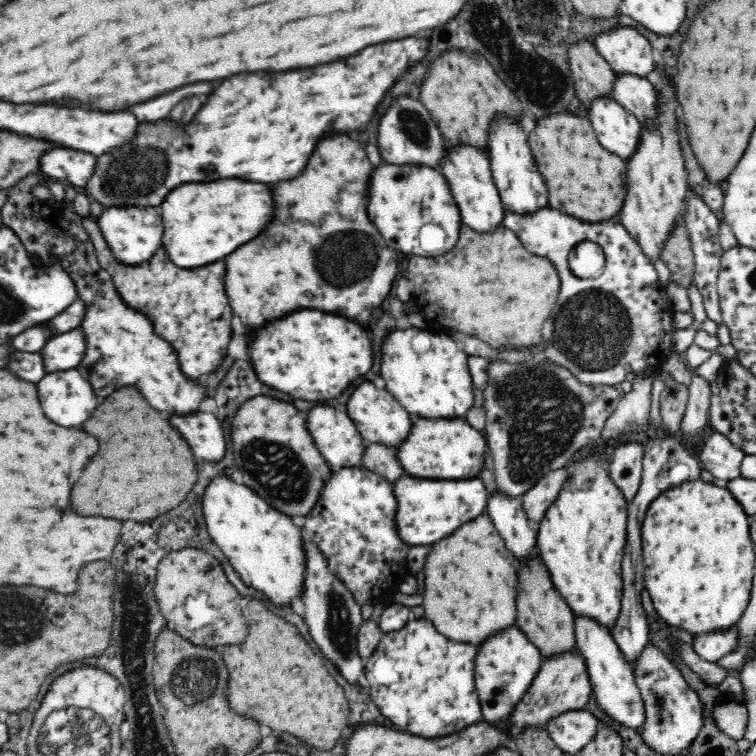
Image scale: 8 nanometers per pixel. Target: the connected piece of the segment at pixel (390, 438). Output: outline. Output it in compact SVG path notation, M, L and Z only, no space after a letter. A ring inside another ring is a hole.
M366 382L362 384L348 402L349 417L354 420L354 424L358 426L358 431L363 437L366 445L382 444L388 448L398 448L402 442L406 442L406 438L410 436L412 430L412 422L410 422L410 414L384 390L378 390L374 384Z

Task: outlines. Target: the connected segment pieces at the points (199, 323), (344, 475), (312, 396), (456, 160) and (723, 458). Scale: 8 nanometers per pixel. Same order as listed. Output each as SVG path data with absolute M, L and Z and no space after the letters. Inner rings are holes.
M65 201L60 211L64 219L82 226L93 242L98 262L107 270L114 286L128 307L152 316L154 328L160 336L172 343L178 351L180 367L188 378L198 379L201 374L214 372L224 362L232 338L232 310L224 292L226 262L214 262L202 268L176 268L168 258L164 246L156 254L137 265L128 265L116 258L98 224L90 217L81 217Z
M366 467L342 468L340 472L334 472L326 480L318 503L306 517L306 522L301 528L303 541L306 547L313 544L326 559L328 571L348 589L355 603L362 607L364 604L381 604L400 592L399 584L406 578L410 571L406 566L408 550L411 546L400 538L396 528L396 496L394 486L374 472L368 471Z
M316 310L296 312L260 330L252 340L252 360L258 378L298 400L326 402L344 394L374 364L374 348L368 332L350 320Z
M458 146L452 152L446 151L440 171L446 177L465 226L480 235L488 235L503 224L505 208L492 178L490 160L486 153L473 146Z
M719 432L714 433L706 442L700 454L704 470L727 482L741 478L741 463L744 458L744 453Z

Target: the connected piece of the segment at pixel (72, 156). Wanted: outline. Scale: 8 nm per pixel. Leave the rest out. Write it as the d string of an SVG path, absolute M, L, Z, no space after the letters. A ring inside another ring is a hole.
M58 146L42 156L40 167L48 176L66 180L73 187L86 187L96 172L97 156Z

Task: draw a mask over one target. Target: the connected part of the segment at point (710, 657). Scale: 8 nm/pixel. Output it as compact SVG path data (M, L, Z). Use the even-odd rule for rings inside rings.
M736 627L730 630L720 630L712 634L704 634L694 638L693 651L704 660L704 662L717 663L727 654L733 651L735 645Z

